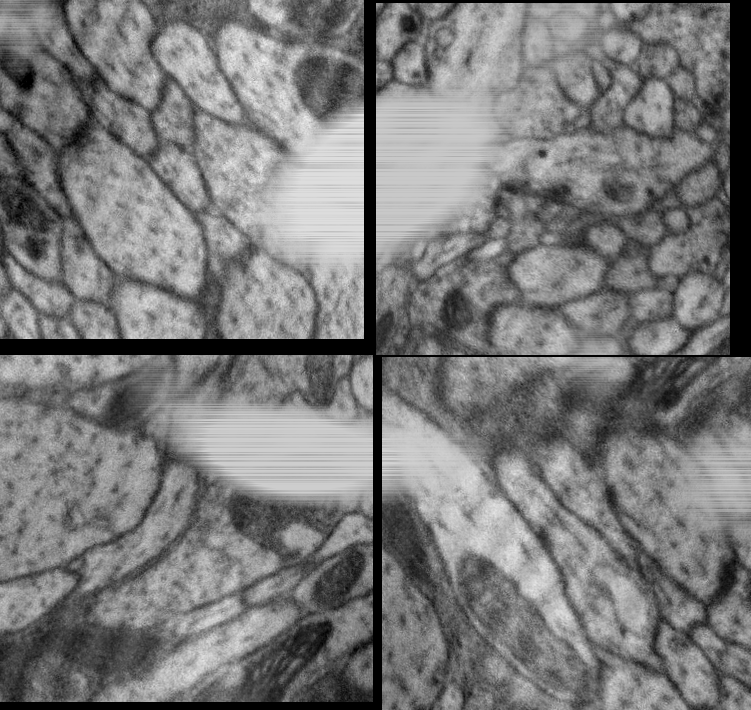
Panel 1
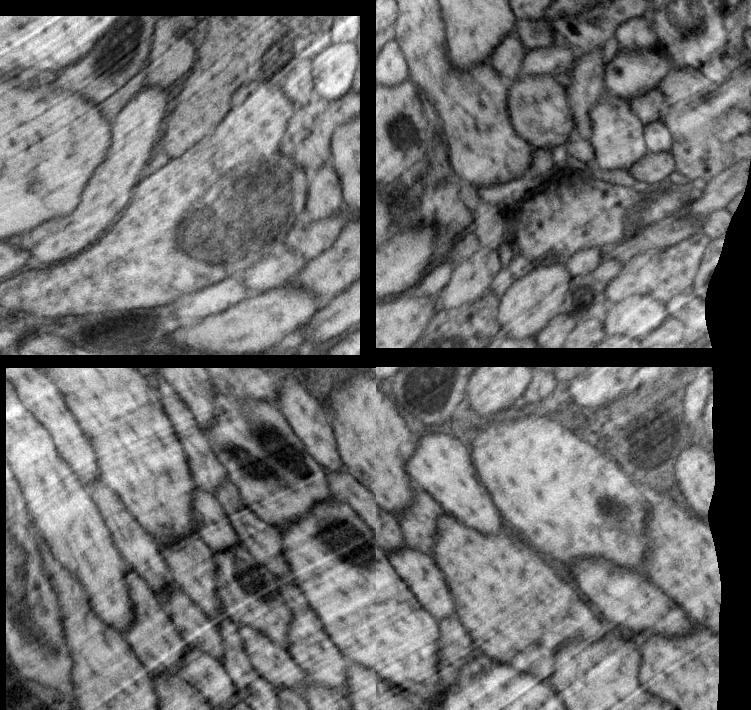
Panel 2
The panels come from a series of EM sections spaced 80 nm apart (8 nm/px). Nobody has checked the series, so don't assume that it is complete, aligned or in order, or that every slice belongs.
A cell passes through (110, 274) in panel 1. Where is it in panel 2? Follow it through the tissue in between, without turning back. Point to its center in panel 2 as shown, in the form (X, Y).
(314, 651)

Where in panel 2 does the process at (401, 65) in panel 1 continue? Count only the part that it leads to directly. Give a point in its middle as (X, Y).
(392, 67)

